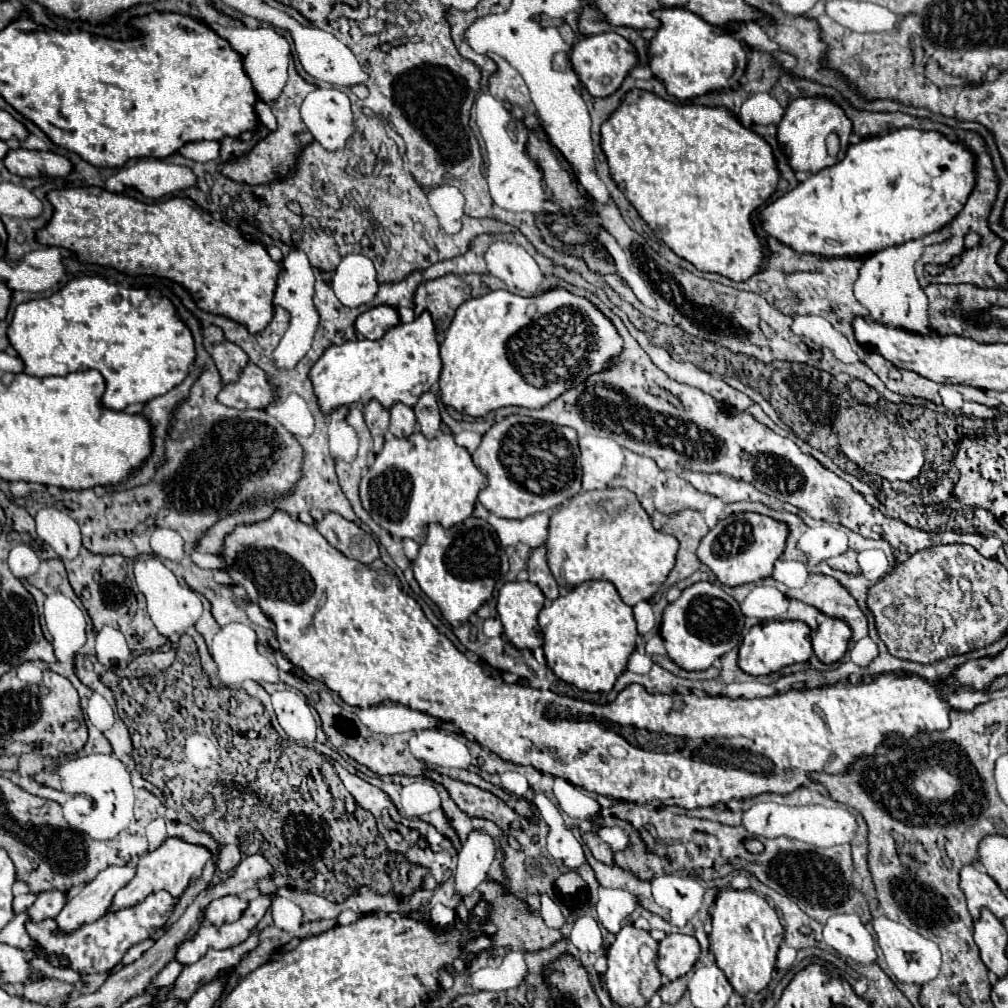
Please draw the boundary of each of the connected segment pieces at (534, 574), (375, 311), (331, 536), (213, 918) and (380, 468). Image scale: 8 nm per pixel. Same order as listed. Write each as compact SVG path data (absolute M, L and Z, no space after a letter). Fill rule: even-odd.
M538 546L530 552L530 560L528 560L528 580L532 584L536 584L544 596L548 600L556 600L558 598L558 584L548 568L548 560L546 560L546 546Z
M374 306L356 318L356 332L366 340L380 340L392 326L400 322L396 308Z
M324 514L316 522L318 532L342 554L362 564L372 564L380 558L376 538L362 530L358 524L338 516L338 514Z
M222 896L208 904L208 908L204 910L204 918L216 926L222 926L226 922L238 920L246 910L246 904L248 900L242 900L238 896Z
M412 432L410 436L404 438L386 434L382 452L376 454L376 462L370 466L370 470L360 482L360 498L372 520L380 524L384 530L388 530L392 536L412 538L418 544L422 544L428 524L438 522L444 528L462 524L472 514L474 504L478 500L478 492L484 486L486 486L486 474L472 462L470 452L454 442L452 434L442 432L434 440L426 440L422 432Z

